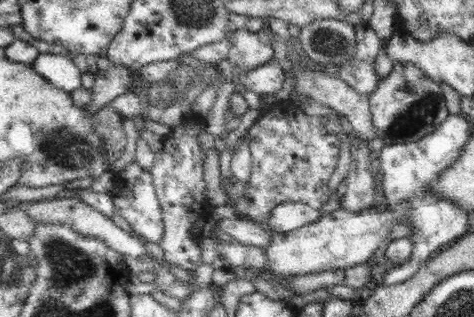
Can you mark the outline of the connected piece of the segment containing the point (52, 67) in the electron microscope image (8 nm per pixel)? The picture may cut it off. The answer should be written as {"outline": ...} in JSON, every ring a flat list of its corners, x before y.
{"outline":[[39,52,33,63,34,70,52,85,71,93,82,87,81,71,72,59,54,53]]}

